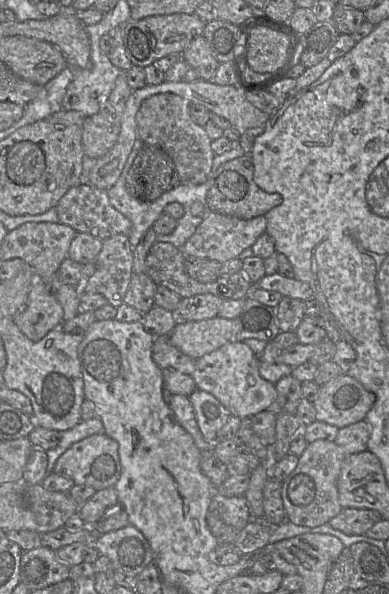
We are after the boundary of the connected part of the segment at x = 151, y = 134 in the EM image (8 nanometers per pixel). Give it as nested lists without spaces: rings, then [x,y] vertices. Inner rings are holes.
[[[173,93],[155,94],[145,99],[136,114],[137,137],[139,142],[159,144],[173,159],[181,183],[202,184],[212,175],[212,165],[215,154],[212,150],[212,140],[204,127],[196,124],[190,115],[190,102]]]

